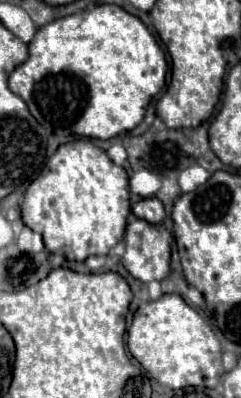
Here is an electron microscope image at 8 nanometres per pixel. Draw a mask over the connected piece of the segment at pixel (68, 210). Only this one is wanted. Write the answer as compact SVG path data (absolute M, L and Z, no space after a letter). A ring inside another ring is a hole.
M77 139L61 145L47 161L47 171L27 187L21 205L23 223L31 231L41 233L45 247L51 253L59 253L61 247L69 247L77 261L85 261L89 255L107 255L109 249L115 247L123 237L129 211L131 205L129 205L127 171L123 167L117 167L103 149L95 147L87 139Z

